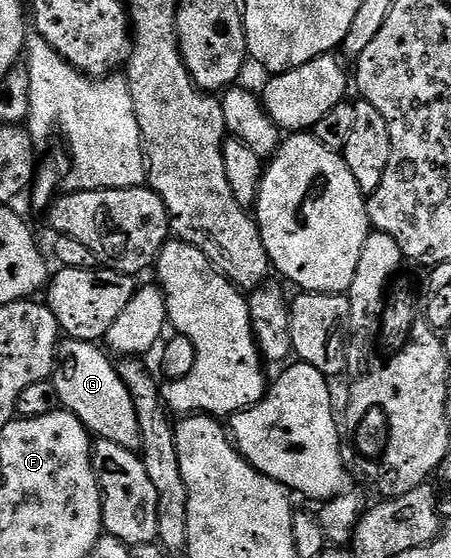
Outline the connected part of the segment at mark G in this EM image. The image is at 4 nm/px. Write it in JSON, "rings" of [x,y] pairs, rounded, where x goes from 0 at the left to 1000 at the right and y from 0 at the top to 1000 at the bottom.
{"rings":[[[149,608],[133,616],[131,638],[122,642],[122,667],[115,668],[131,724],[171,744],[204,781],[259,794],[279,805],[306,806],[313,801],[310,772],[293,710],[266,679],[257,649],[246,649],[248,642],[220,624],[206,611]]]}

